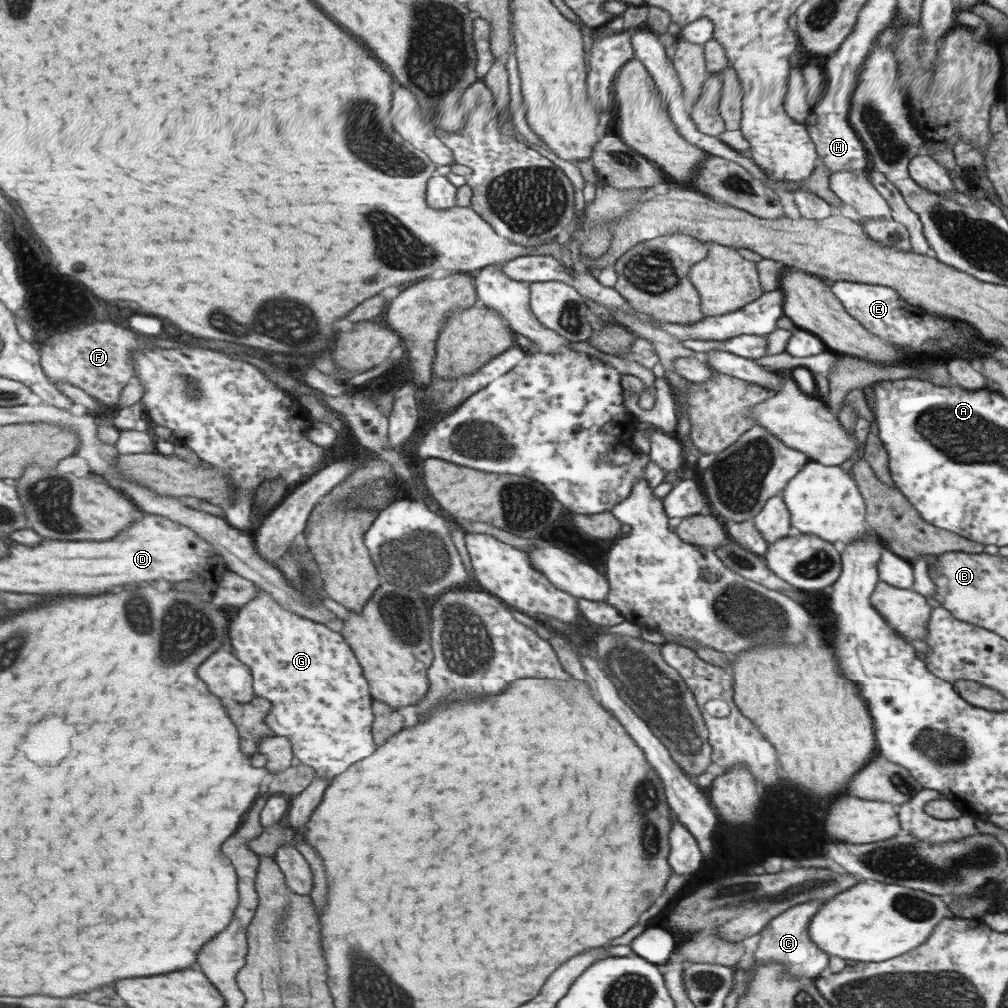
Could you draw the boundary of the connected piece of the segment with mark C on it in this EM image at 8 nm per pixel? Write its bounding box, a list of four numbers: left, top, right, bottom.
[753,899,829,978]

